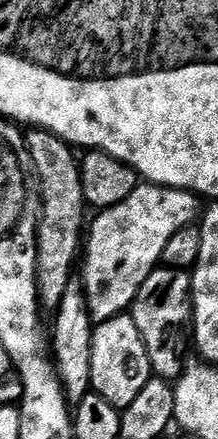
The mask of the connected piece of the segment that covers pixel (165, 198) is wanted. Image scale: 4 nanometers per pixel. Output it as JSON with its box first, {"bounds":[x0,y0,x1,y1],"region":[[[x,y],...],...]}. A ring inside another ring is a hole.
{"bounds":[82,182,202,324],"region":[[[145,182],[137,185],[134,193],[126,197],[126,201],[118,201],[118,205],[103,208],[93,223],[91,220],[86,231],[86,246],[82,251],[82,282],[93,324],[106,321],[115,315],[123,315],[131,308],[146,277],[150,277],[150,273],[161,266],[170,237],[174,237],[178,229],[191,227],[201,218],[202,206],[200,207],[199,202],[201,200],[193,192],[177,187],[158,187],[155,183]]]}

